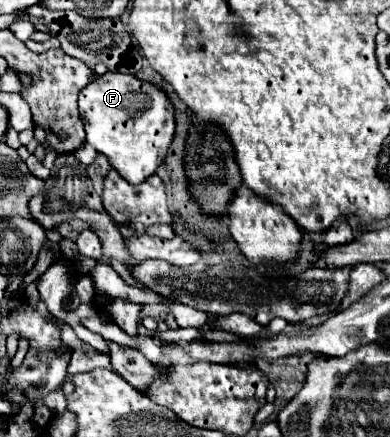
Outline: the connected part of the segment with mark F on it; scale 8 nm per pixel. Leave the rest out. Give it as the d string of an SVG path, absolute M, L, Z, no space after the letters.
M107 72L81 90L79 112L85 124L87 144L105 154L109 164L129 184L141 184L165 160L175 134L175 120L173 106L157 86L131 74Z

